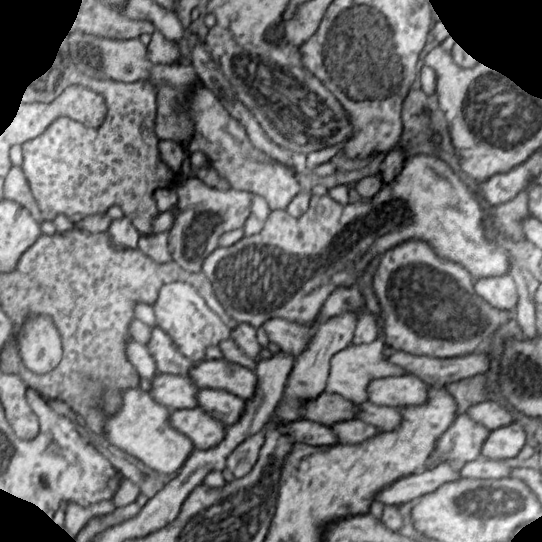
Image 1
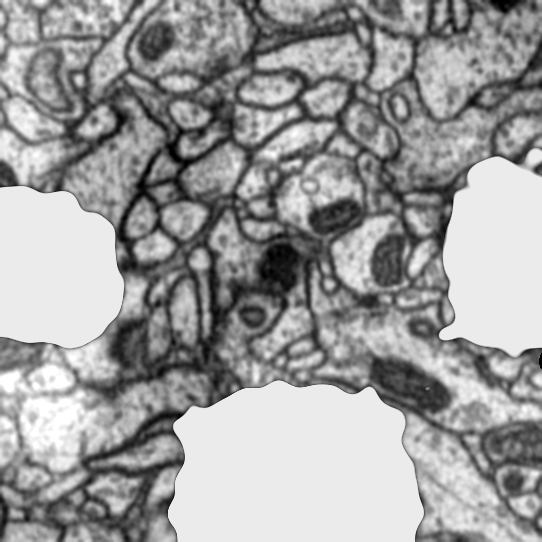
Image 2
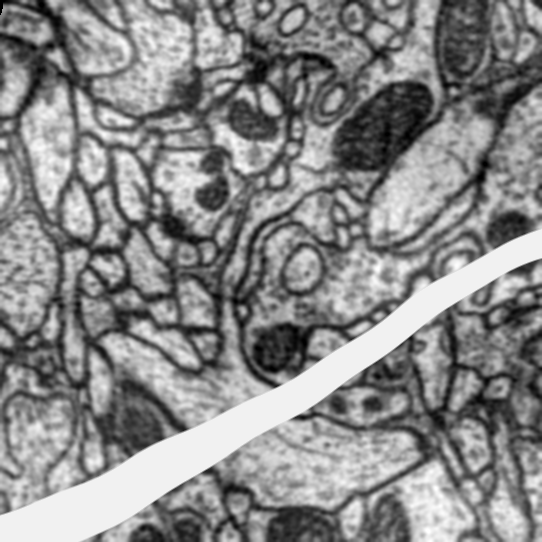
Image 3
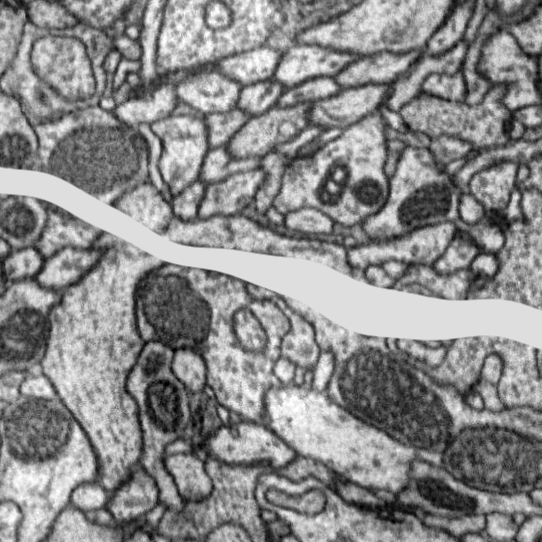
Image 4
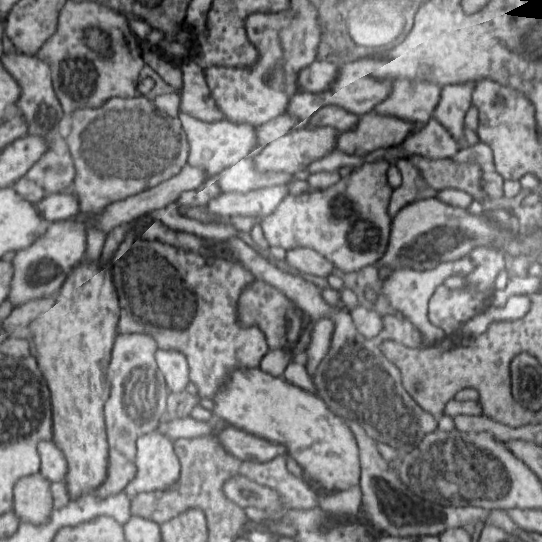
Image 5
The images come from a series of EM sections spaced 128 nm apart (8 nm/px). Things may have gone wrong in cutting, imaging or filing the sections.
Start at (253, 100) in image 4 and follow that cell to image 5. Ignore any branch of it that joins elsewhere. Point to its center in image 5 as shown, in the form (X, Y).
(307, 106)

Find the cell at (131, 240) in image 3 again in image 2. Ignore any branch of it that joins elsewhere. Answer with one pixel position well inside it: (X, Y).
(206, 179)

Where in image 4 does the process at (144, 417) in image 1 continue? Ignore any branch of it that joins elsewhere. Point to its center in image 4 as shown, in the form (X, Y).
(400, 20)

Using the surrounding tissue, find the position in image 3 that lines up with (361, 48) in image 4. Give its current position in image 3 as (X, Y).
(64, 137)

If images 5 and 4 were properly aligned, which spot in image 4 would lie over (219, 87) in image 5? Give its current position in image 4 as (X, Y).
(190, 81)

